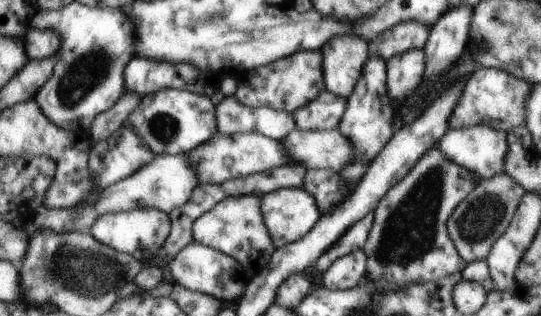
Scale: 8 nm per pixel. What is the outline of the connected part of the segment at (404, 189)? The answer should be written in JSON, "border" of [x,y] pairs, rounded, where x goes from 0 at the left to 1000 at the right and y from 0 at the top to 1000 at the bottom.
{"border":[[[808,459],[799,462],[693,658],[688,722],[669,785],[680,807],[673,886],[695,892],[717,930],[717,918],[754,905],[754,892],[811,889],[861,851],[863,829],[828,741],[826,703],[839,658],[884,585],[869,538],[828,503]]]}

